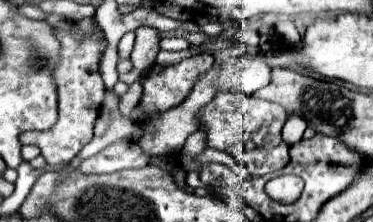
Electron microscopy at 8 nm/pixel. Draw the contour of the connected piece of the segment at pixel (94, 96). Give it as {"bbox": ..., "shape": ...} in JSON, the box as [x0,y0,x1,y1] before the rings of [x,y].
{"bbox":[20,18,106,166],"shape":[[[82,18],[76,22],[76,26],[82,36],[78,36],[78,32],[72,32],[72,30],[66,32],[66,30],[54,28],[54,36],[60,42],[60,52],[52,72],[52,78],[56,80],[56,88],[58,88],[58,112],[60,112],[58,122],[50,130],[24,132],[20,136],[22,144],[38,146],[40,154],[46,158],[50,166],[70,162],[80,152],[80,148],[92,140],[92,128],[104,100],[104,82],[100,78],[98,68],[106,52],[106,40],[96,36],[94,18]]]}

